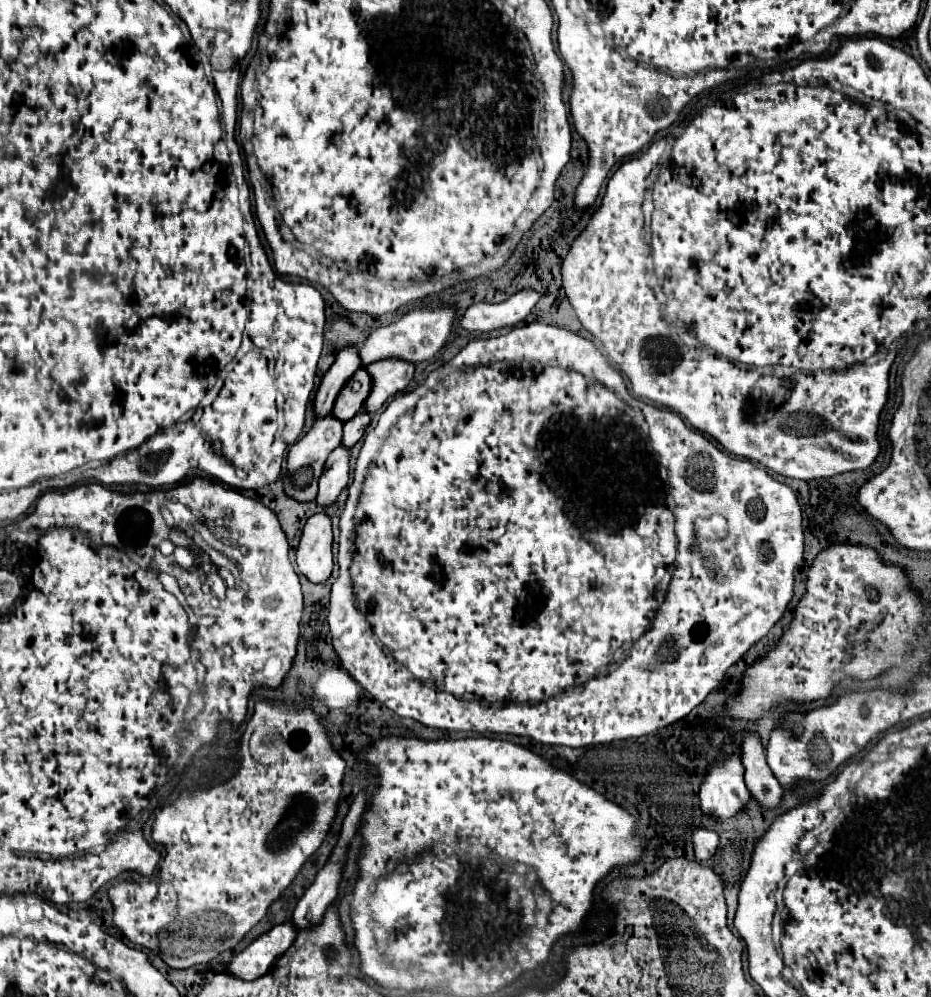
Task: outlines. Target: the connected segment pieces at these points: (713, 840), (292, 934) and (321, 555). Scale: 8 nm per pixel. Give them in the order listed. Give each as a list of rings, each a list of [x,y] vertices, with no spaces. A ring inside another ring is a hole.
[[[698,827],[692,833],[692,845],[696,851],[696,859],[706,861],[718,849],[718,835],[716,835],[716,831],[708,831],[704,827]]]
[[[286,921],[282,925],[272,927],[268,933],[260,935],[256,941],[252,941],[250,947],[246,947],[242,953],[234,955],[226,971],[252,981],[278,963],[278,959],[290,949],[298,935],[298,929],[292,921]]]
[[[326,513],[312,515],[302,531],[296,563],[312,583],[322,583],[332,573],[332,521]]]

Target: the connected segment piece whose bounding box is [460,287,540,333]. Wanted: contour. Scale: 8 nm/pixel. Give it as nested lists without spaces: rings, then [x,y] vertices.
[[[532,287],[510,295],[500,303],[474,303],[466,309],[460,325],[468,331],[494,331],[506,325],[516,325],[526,319],[532,307],[538,303],[540,293]]]

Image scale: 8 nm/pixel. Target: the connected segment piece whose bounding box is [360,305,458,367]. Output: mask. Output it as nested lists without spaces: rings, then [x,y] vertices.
[[[456,305],[414,309],[414,311],[406,313],[400,321],[376,329],[360,349],[362,365],[366,367],[368,363],[374,363],[378,359],[388,359],[388,357],[408,359],[410,363],[420,363],[420,361],[432,359],[446,343],[450,331],[454,327],[454,321],[456,321],[456,311],[458,311]]]

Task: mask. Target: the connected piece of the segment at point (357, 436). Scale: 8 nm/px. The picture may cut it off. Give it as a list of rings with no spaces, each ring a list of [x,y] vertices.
[[[360,411],[350,421],[346,421],[344,423],[344,441],[342,441],[342,445],[352,447],[354,443],[358,443],[362,439],[362,435],[366,433],[370,421],[372,421],[372,415],[366,413],[366,411]]]

